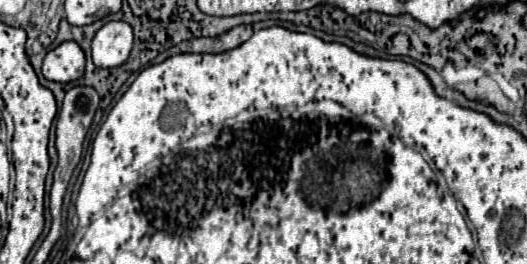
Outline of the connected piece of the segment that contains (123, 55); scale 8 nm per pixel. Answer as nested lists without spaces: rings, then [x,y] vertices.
[[[125,20],[103,24],[93,36],[93,62],[99,68],[121,66],[133,48],[133,28]]]

